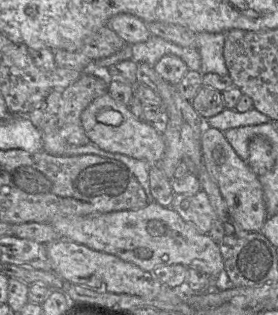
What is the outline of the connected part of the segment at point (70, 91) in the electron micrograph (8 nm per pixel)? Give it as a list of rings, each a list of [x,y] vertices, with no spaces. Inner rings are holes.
[[[107,73],[103,77],[83,74],[62,91],[57,131],[69,145],[93,144],[82,127],[81,115],[93,100],[108,93],[109,82]]]

